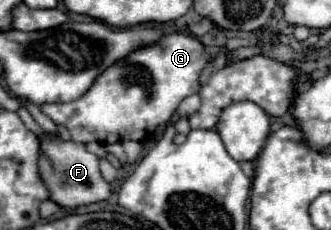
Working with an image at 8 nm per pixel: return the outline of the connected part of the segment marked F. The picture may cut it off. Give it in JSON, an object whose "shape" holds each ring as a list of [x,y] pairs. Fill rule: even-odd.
{"shape":[[[57,135],[41,139],[39,147],[39,177],[49,191],[49,201],[61,207],[81,207],[109,199],[111,185],[103,179],[99,171],[99,157],[89,153],[85,143],[65,141]]]}

